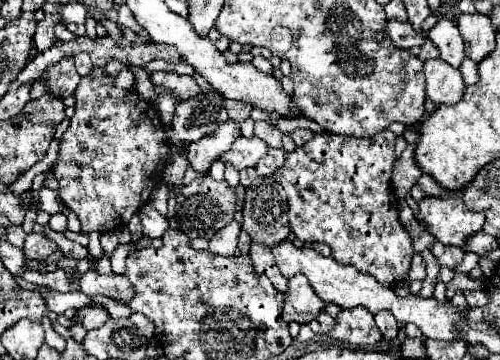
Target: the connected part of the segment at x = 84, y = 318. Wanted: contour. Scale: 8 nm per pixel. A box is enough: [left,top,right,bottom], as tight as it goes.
[78,305,110,329]

